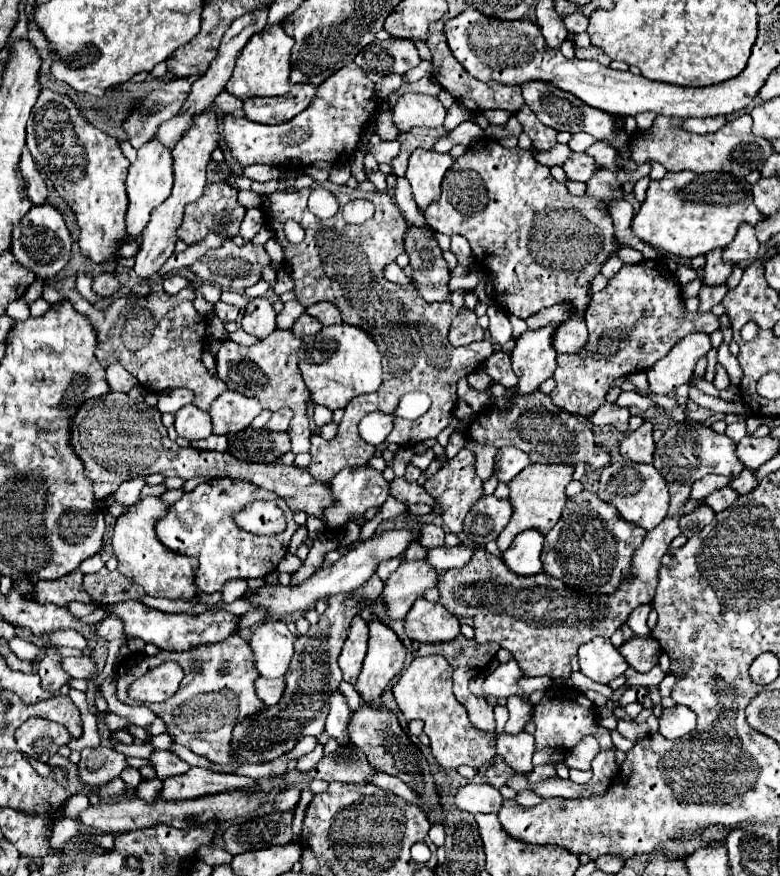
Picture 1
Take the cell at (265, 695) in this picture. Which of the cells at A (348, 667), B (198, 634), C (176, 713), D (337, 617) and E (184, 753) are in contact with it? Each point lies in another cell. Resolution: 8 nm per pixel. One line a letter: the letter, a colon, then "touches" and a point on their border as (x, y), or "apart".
A: apart
B: apart
C: touches (256, 692)
D: touches (282, 693)
E: apart

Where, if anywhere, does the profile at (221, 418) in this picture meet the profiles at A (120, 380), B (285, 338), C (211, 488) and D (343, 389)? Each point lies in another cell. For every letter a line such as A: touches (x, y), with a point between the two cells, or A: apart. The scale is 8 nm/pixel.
A: apart
B: touches (252, 397)
C: apart
D: apart

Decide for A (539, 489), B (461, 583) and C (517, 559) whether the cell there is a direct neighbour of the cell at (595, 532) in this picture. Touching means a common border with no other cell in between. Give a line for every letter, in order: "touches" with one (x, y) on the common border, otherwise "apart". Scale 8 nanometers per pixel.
A: touches (560, 516)
B: touches (598, 593)
C: touches (541, 553)

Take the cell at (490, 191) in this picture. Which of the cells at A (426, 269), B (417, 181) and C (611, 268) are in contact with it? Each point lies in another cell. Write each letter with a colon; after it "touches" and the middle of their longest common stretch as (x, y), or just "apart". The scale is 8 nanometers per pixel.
A: touches (431, 227)
B: touches (441, 186)
C: touches (605, 262)

